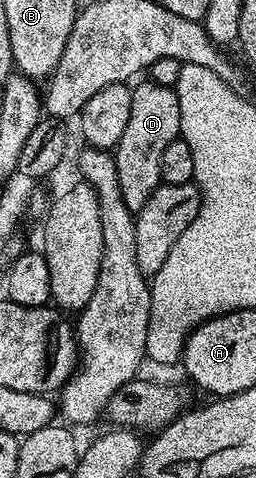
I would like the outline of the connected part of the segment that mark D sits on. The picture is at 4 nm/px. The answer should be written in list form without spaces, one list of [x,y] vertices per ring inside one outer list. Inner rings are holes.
[[[144,79],[132,88],[133,108],[129,110],[129,127],[125,135],[115,144],[113,156],[117,167],[117,183],[121,187],[121,199],[132,215],[145,207],[149,195],[161,183],[161,154],[169,143],[180,140],[181,103],[174,88],[158,85],[153,80]]]

